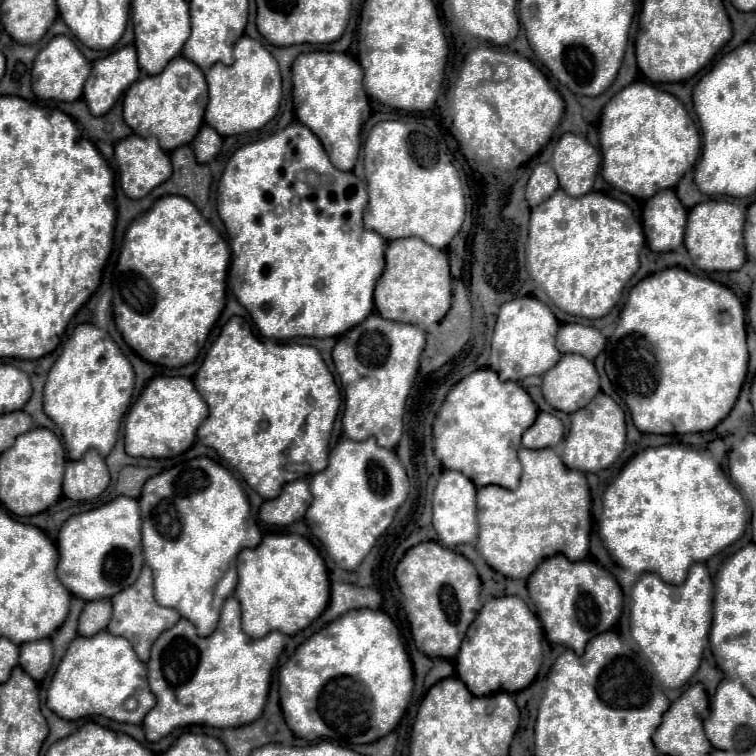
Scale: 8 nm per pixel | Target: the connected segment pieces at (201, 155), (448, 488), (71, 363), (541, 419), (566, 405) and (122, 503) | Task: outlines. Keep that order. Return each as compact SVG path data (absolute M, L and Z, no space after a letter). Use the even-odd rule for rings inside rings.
M203 125L201 131L199 131L199 135L193 139L191 147L193 147L195 157L197 157L199 163L209 163L219 153L221 143L223 143L221 135L213 127Z
M443 471L435 493L433 493L433 529L437 531L437 541L443 547L455 547L463 543L477 541L477 507L475 507L477 487L459 471Z
M81 323L53 363L43 395L45 415L61 429L69 459L77 461L87 449L97 449L103 457L117 443L123 415L129 409L135 387L135 373L129 359L111 335L93 323Z
M539 413L537 421L523 433L523 447L545 449L561 443L565 435L563 423L551 413Z
M563 355L561 361L543 375L545 401L563 413L585 407L599 391L599 375L591 361L577 355Z
M117 497L107 505L69 517L57 537L59 581L83 601L113 597L139 577L143 567L141 511L131 497Z

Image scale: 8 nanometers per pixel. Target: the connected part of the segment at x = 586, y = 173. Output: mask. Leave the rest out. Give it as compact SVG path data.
M565 133L553 151L553 169L559 185L571 197L581 197L593 189L601 165L601 153L575 133Z

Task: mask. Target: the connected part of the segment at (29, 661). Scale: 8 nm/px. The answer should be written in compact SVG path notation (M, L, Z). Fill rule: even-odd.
M39 639L21 645L21 659L19 665L33 675L35 681L41 681L53 663L53 647L49 639Z

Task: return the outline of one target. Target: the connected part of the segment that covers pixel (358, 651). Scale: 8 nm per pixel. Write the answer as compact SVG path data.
M353 609L297 647L279 669L281 709L291 731L307 741L327 739L337 745L373 743L391 733L406 712L413 693L413 667L391 617L383 611Z

